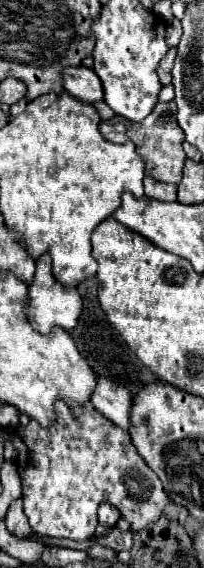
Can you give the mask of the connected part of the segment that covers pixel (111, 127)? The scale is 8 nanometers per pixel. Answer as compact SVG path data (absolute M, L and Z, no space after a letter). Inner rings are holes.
M165 102L157 104L151 114L141 120L141 122L129 122L123 116L113 116L111 120L103 120L99 124L99 130L105 140L115 142L117 136L123 132L125 140L131 140L137 148L137 152L143 156L145 162L145 174L159 180L159 182L169 182L169 184L179 184L183 176L183 162L185 162L185 152L181 148L185 136L181 136L181 128L177 128L177 104Z

